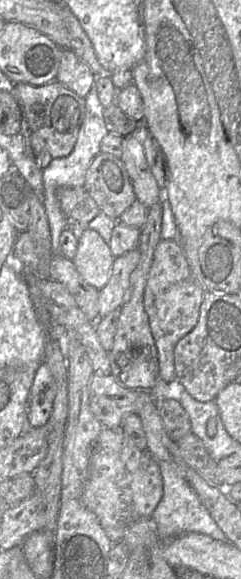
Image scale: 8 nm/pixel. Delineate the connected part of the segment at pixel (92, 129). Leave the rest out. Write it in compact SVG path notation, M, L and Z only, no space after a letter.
M95 84L91 87L89 93L85 97L85 118L80 127L76 144L72 152L59 158L52 158L50 164L42 170L43 178L43 194L42 202L44 204L47 216L51 251L52 254L59 253L59 242L61 233L68 227L68 219L64 215L60 203L56 196L56 191L60 187L76 187L81 188L85 184L86 172L97 154L100 153L100 144L104 136L109 132L106 129L104 121L105 107L100 103Z

